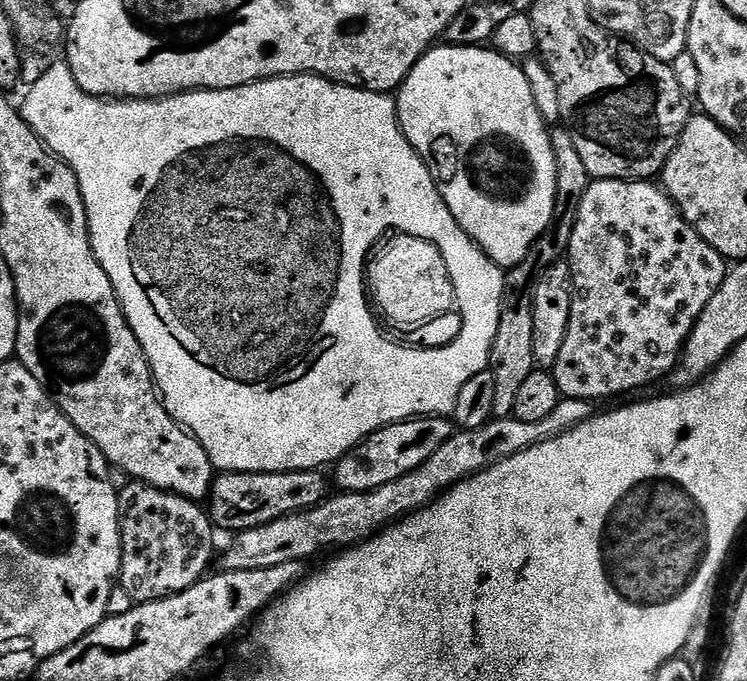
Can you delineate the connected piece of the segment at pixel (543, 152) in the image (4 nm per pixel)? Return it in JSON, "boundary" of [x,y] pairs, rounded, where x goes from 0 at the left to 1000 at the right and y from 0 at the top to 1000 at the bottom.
{"boundary":[[[580,68],[573,72],[564,88],[549,103],[549,109],[533,131],[530,147],[530,169],[535,173],[535,188],[549,209],[552,219],[561,226],[572,241],[576,256],[584,263],[584,276],[592,285],[602,314],[624,338],[624,344],[651,372],[668,394],[676,396],[691,394],[710,373],[715,355],[736,332],[736,320],[742,314],[742,285],[747,279],[747,250],[739,219],[739,194],[735,184],[727,176],[716,154],[715,138],[711,137],[710,122],[705,119],[700,98],[692,90],[672,81],[653,68],[636,70],[608,70],[604,68]]]}

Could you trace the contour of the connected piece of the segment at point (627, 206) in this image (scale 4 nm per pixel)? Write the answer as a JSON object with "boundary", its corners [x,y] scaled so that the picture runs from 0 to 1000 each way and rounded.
{"boundary":[[[793,264],[779,291],[779,302],[774,302],[768,349],[763,349],[758,385],[766,398],[763,479],[758,479],[758,498],[752,502],[747,532],[742,532],[736,545],[754,586],[774,584],[794,590],[835,581],[839,576],[851,576],[855,570],[867,570],[871,564],[881,562],[888,552],[889,557],[898,554],[900,545],[910,533],[910,518],[916,515],[922,490],[929,485],[940,455],[945,455],[945,443],[956,438],[961,420],[967,420],[969,407],[977,398],[969,376],[961,373],[961,367],[956,367],[950,355],[940,355],[934,338],[929,338],[929,332],[924,332],[918,320],[913,320],[913,314],[905,307],[905,298],[894,289],[888,275],[867,264]]]}

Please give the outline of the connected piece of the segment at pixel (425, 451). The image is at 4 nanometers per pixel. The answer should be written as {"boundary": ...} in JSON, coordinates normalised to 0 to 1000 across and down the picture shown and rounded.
{"boundary":[[[558,611],[556,617],[534,617],[507,628],[469,659],[448,683],[448,715],[451,711],[455,722],[506,720],[506,714],[517,714],[517,708],[527,708],[527,702],[538,702],[538,696],[560,690],[570,673],[577,673],[590,655],[597,655],[606,633],[606,618],[592,611]]]}

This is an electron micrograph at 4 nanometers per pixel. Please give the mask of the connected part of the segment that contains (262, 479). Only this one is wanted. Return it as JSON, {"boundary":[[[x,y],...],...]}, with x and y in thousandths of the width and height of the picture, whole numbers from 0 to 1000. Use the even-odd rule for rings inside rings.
{"boundary":[[[422,687],[392,693],[297,693],[284,706],[276,750],[290,777],[301,775],[309,784],[340,778],[391,752],[424,746],[442,727],[442,705],[434,696]]]}

